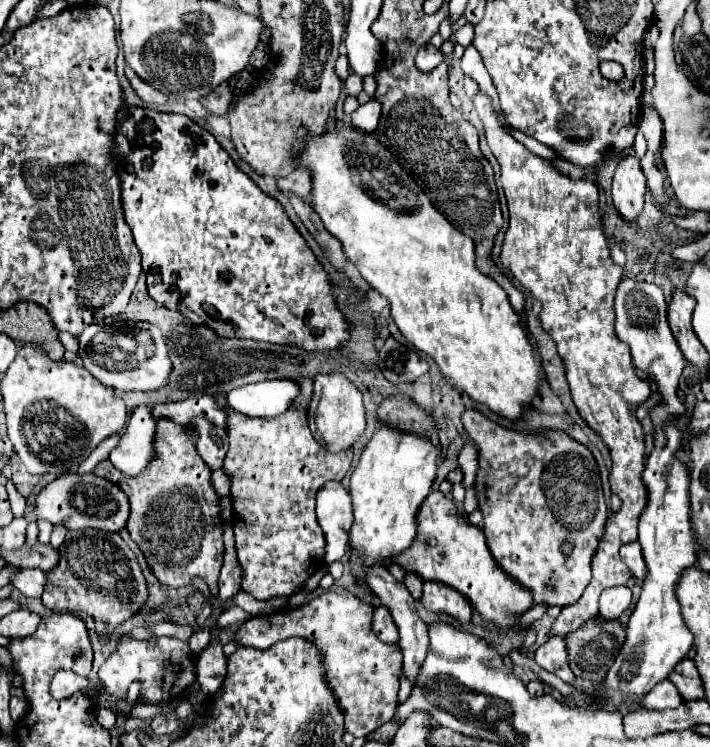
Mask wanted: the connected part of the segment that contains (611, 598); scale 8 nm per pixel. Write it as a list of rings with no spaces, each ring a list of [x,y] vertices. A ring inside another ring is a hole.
[[[614,586],[606,588],[600,596],[600,612],[598,618],[602,620],[616,620],[626,608],[630,608],[632,602],[632,592],[626,586]]]

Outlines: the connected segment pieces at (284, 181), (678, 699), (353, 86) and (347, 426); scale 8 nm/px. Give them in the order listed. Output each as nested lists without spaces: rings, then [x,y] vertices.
[[[296,168],[290,176],[278,180],[278,188],[282,192],[294,192],[304,200],[310,200],[310,172],[306,168]]]
[[[670,680],[656,684],[656,688],[650,692],[650,698],[656,706],[662,704],[662,708],[678,708],[678,704],[682,704],[682,696]]]
[[[350,74],[344,80],[344,90],[346,90],[346,96],[358,96],[362,92],[362,78],[356,74]]]
[[[338,372],[316,374],[314,396],[308,408],[308,422],[316,434],[316,440],[326,448],[326,452],[344,452],[346,448],[352,448],[352,444],[364,434],[366,428],[360,390]]]

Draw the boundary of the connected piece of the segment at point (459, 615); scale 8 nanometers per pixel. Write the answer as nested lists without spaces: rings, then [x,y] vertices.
[[[424,580],[422,604],[432,612],[446,612],[460,622],[470,622],[472,604],[460,592],[454,592],[450,586],[434,580]]]

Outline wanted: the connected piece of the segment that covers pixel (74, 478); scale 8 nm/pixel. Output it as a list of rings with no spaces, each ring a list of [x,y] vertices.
[[[64,474],[48,482],[34,500],[34,514],[38,520],[48,520],[52,526],[62,524],[66,530],[98,528],[106,532],[120,532],[128,520],[128,498],[112,482],[98,478],[96,474]]]

